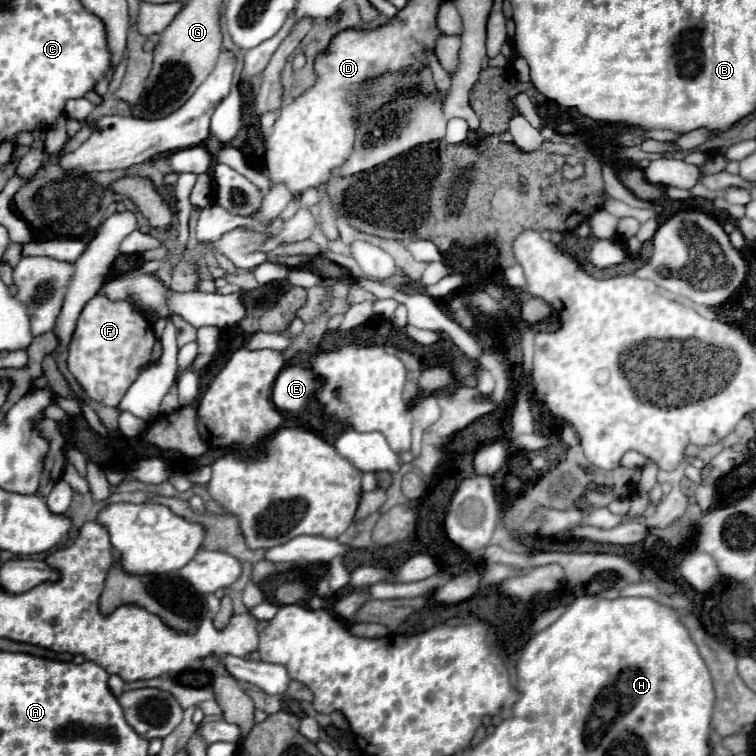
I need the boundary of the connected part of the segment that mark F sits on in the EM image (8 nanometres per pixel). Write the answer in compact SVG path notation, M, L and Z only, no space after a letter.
M94 296L76 320L76 330L68 344L68 370L84 388L86 396L98 404L116 406L150 362L152 328L144 316L132 310L134 306L130 300L112 302L106 296Z

